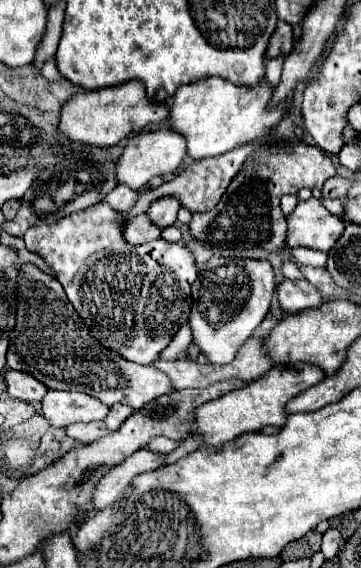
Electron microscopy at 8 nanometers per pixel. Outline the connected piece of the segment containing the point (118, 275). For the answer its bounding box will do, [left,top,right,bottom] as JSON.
[24,201,198,365]

